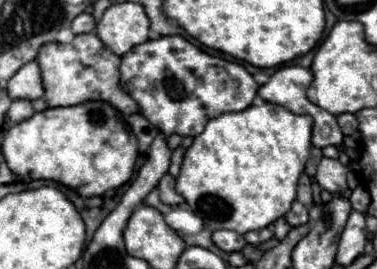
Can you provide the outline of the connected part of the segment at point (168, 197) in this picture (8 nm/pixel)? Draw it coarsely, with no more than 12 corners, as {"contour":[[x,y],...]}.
{"contour":[[165,174],[159,188],[161,202],[179,206],[185,200],[175,192],[175,178]]}

